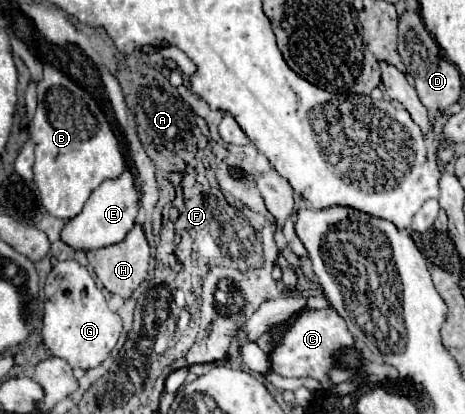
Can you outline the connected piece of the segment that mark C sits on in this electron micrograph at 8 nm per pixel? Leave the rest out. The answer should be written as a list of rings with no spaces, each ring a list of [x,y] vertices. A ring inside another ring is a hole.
[[[333,309],[303,311],[271,351],[271,369],[283,377],[313,377],[323,387],[331,387],[327,373],[337,365],[337,355],[347,347],[353,347],[353,337]]]

